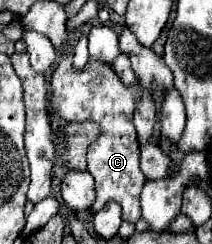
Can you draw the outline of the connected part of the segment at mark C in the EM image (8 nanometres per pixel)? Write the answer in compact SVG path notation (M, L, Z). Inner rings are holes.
M67 45L67 53L63 55L63 59L59 61L59 65L55 67L53 75L51 75L51 97L49 97L49 105L51 105L51 113L67 123L83 123L83 121L95 121L101 127L101 135L91 143L89 153L87 153L87 171L93 175L95 179L95 191L97 191L97 199L91 205L91 213L97 213L107 201L117 201L123 207L123 221L129 223L137 223L137 215L141 213L139 207L139 193L143 189L145 183L145 175L139 167L139 141L137 141L137 131L133 127L133 113L135 113L135 105L141 97L141 87L137 85L125 85L117 73L111 69L111 65L91 59L87 61L87 65L83 69L75 69L73 67L73 45Z

